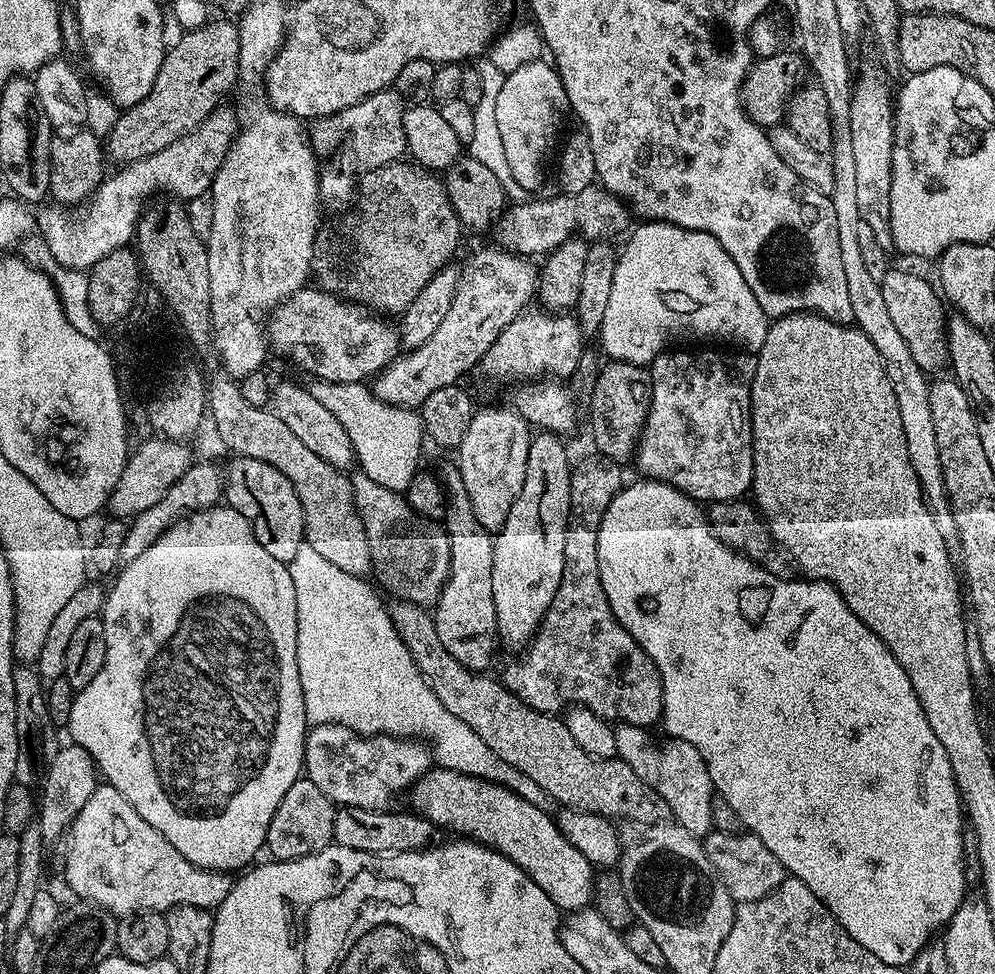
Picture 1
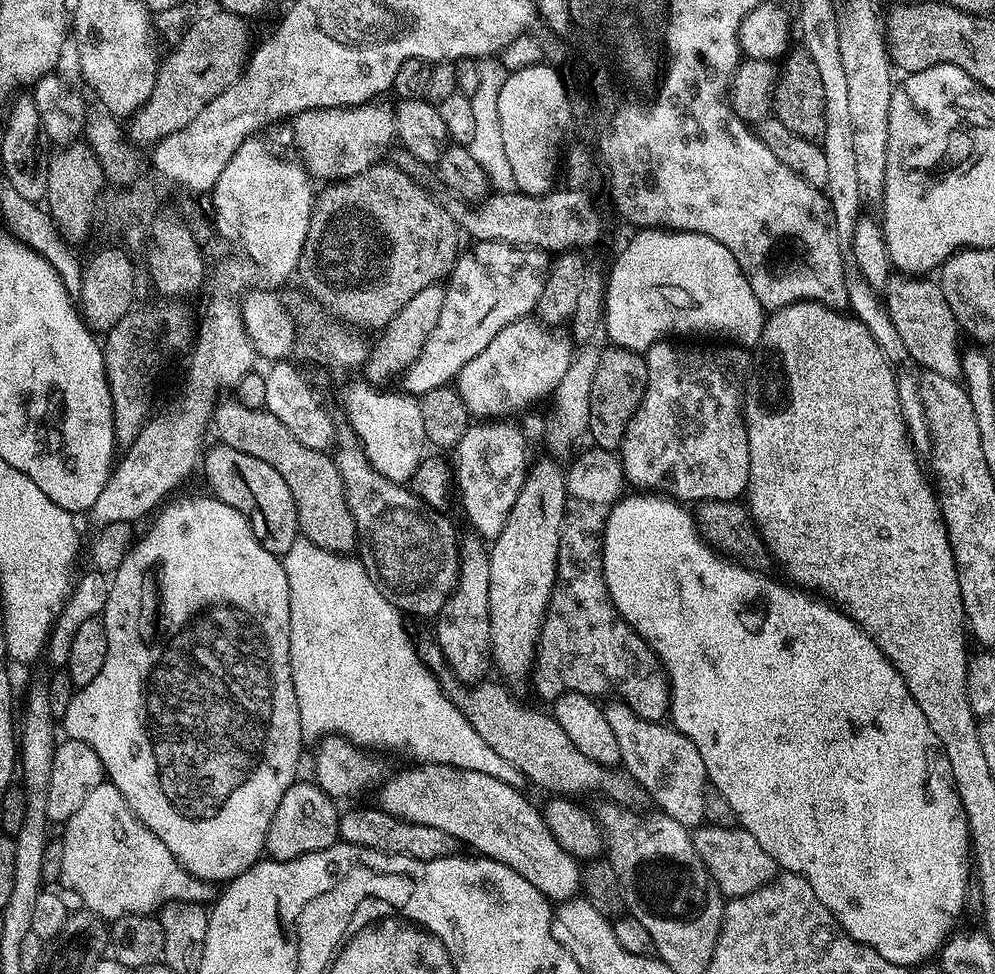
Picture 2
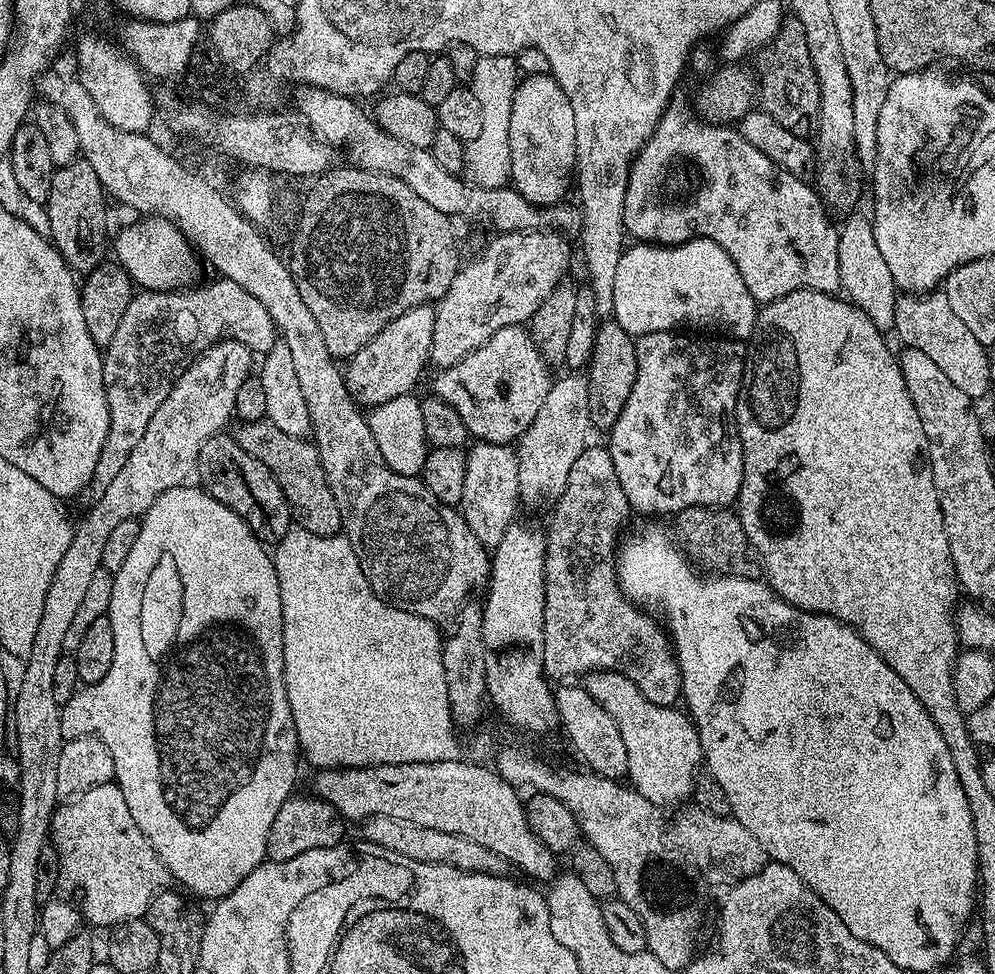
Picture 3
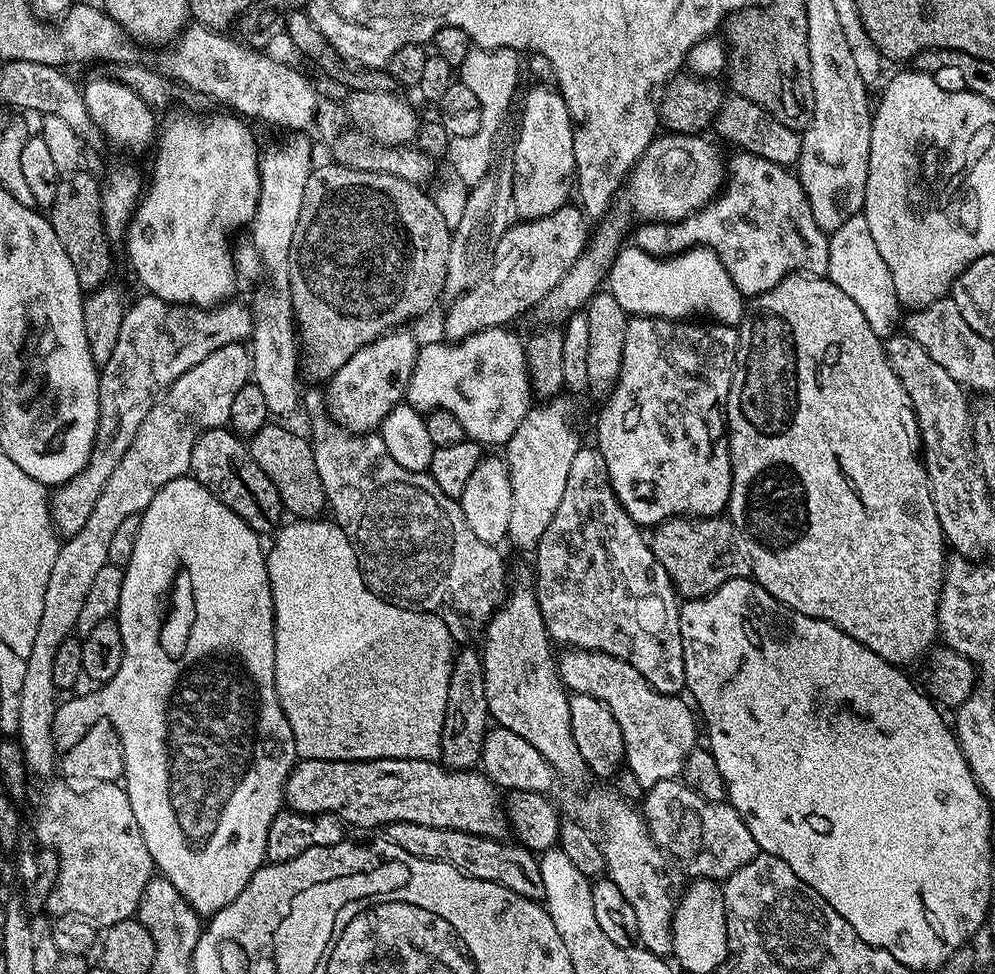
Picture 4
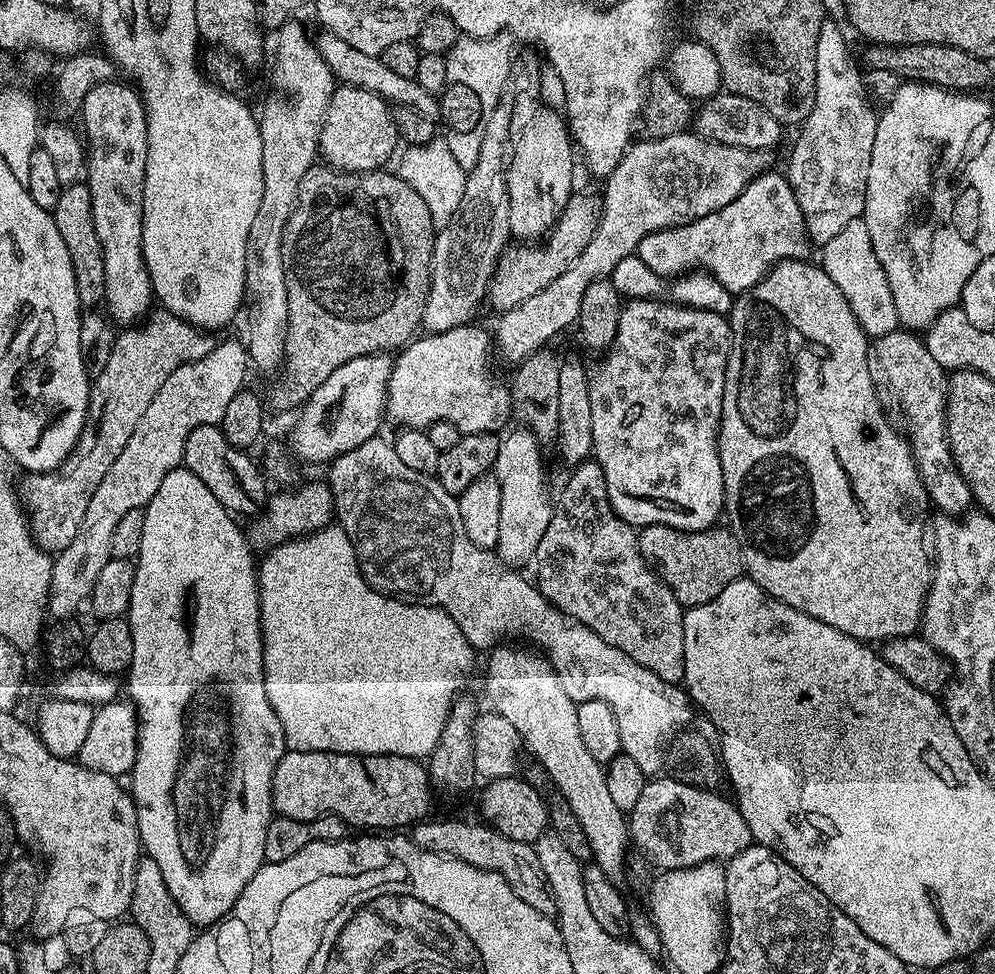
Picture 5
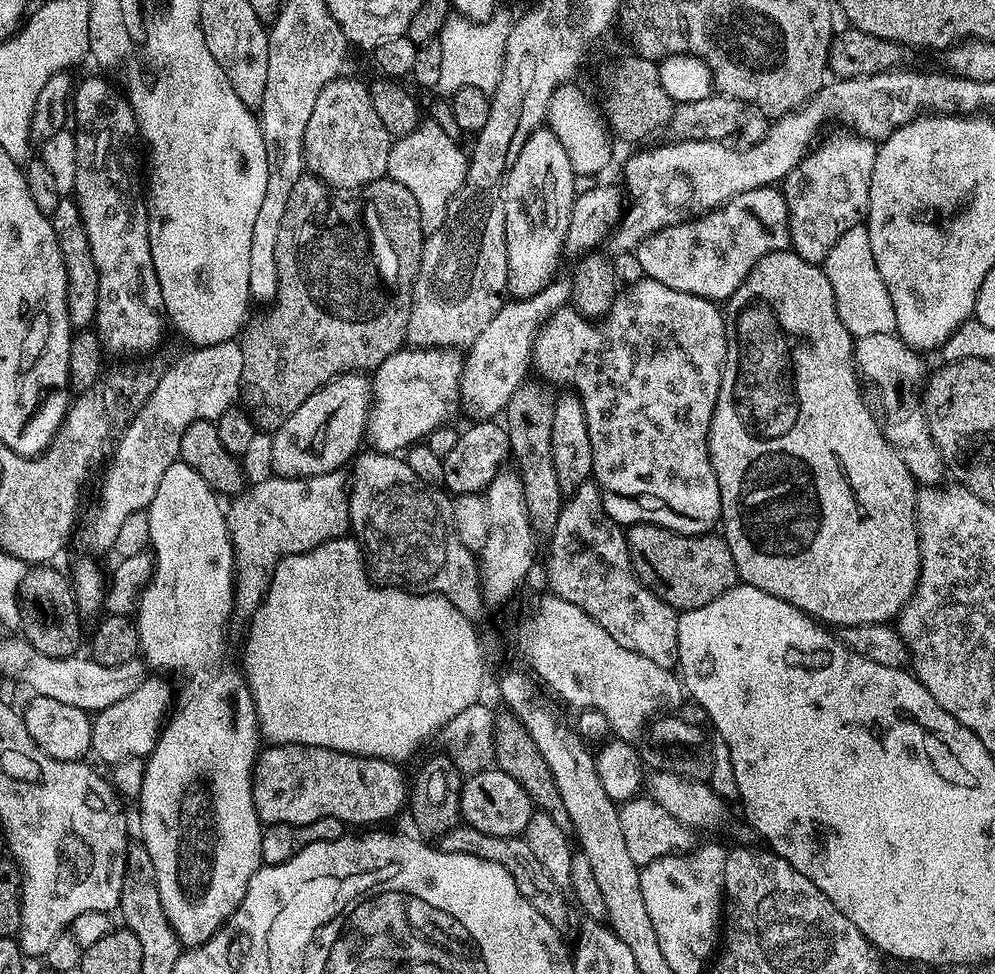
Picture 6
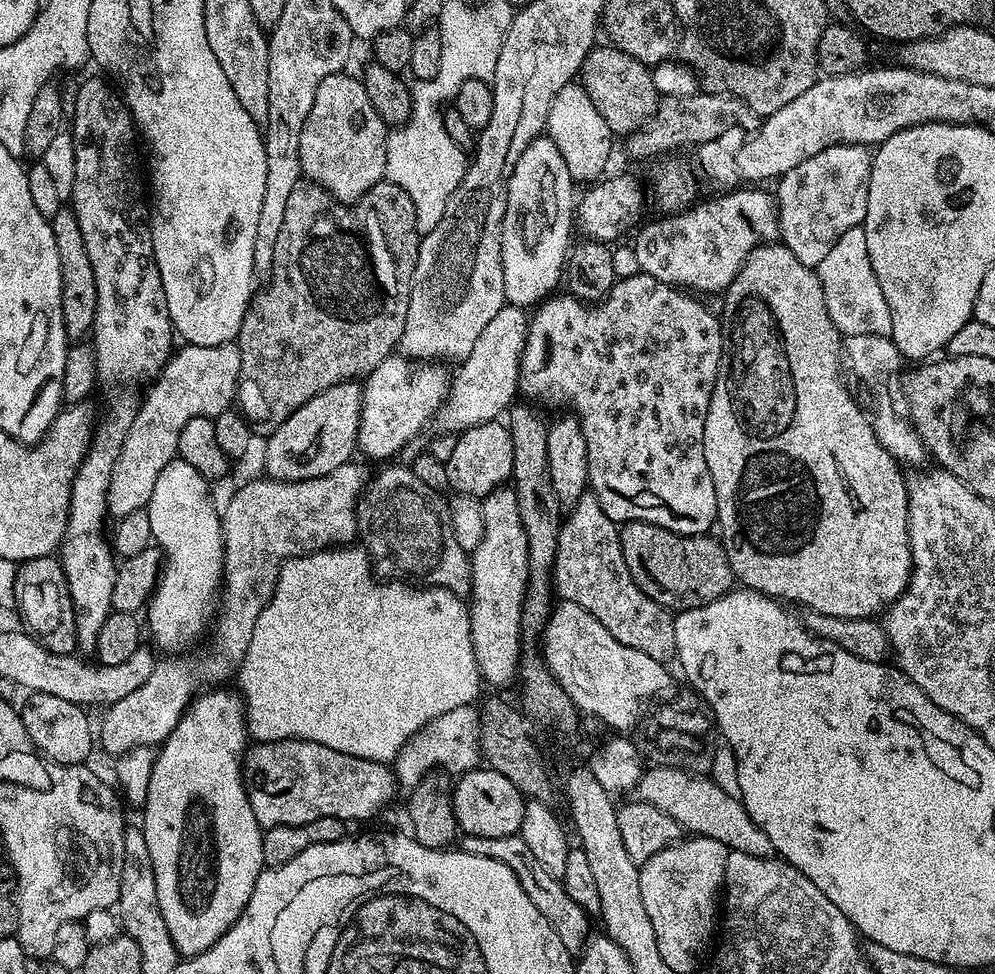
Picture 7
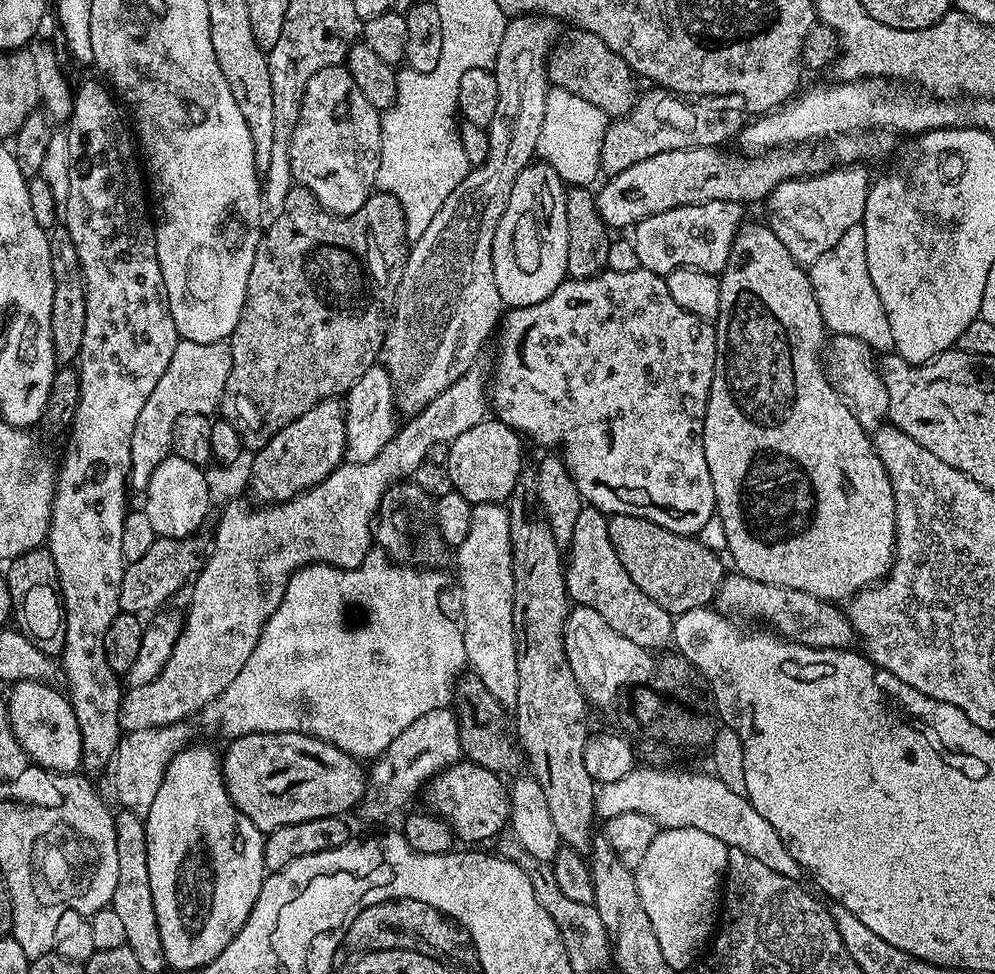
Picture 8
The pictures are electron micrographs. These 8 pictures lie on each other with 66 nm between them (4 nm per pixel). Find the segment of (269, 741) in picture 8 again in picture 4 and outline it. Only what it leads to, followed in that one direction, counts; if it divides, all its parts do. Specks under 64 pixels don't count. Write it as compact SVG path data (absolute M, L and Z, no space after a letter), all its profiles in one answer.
M300 760L288 775L284 804L307 816L329 812L356 828L418 822L495 840L504 840L510 832L501 793L483 771L449 770L436 760Z

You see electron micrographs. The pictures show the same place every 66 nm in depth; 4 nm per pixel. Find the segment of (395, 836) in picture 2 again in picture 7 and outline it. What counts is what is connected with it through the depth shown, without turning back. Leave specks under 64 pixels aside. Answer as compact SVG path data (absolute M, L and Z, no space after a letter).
M519 834L506 838L478 838L477 836L461 835L458 840L458 848L459 851L478 854L482 858L494 858L494 862L502 862L506 866L510 866L510 870L514 870L518 882L522 882L522 890L526 890L526 898L530 898L530 902L534 902L538 914L542 914L542 918L546 918L546 922L550 922L554 926L558 938L562 938L562 946L566 946L566 950L573 954L583 952L584 945L590 939L588 913L582 910L582 906L578 906L578 902L574 902L574 898L570 898L570 894L566 894L564 885L560 881L555 880L550 874L546 874L544 867L538 866L538 858L534 858L534 854L530 854L530 850L526 850L526 842L522 842Z

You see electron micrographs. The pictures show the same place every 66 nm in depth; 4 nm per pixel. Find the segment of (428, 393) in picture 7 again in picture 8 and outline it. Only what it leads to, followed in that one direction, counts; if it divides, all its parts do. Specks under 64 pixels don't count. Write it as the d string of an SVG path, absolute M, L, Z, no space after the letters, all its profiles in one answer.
M383 366L366 370L366 374L362 374L362 378L358 378L358 382L354 382L354 386L346 393L342 407L344 409L344 421L346 422L344 460L349 464L365 464L370 462L370 458L378 458L378 450L382 450L382 446L386 446L386 442L390 442L392 435L398 431L396 395L392 393L392 383L387 370Z

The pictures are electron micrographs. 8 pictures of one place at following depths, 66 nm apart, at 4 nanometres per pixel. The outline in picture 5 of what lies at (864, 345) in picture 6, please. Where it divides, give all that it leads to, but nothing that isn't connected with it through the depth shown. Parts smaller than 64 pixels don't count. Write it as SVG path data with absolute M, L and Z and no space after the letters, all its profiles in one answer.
M897 330L875 337L870 348L875 367L892 387L900 408L904 411L906 439L912 448L912 457L924 483L929 501L940 507L946 516L959 517L973 507L974 501L968 480L958 470L948 444L948 376L946 370L930 354L923 339L915 331Z

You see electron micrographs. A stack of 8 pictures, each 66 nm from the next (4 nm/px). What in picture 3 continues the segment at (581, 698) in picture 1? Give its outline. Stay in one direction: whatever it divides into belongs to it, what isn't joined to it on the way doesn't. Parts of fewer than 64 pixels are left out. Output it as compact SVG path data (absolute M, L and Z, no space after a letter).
M586 446L582 450L582 454L578 454L578 458L570 470L570 478L566 478L566 490L562 490L560 499L555 501L553 508L556 509L552 512L552 521L549 522L548 528L546 527L544 537L544 674L549 681L564 682L569 679L567 676L580 678L589 672L621 672L626 678L630 678L630 682L634 682L634 686L638 686L638 690L642 690L642 694L650 702L672 706L682 696L682 674L676 661L676 649L672 646L669 633L661 625L660 629L655 624L657 621L649 613L637 608L625 596L616 580L616 553L622 540L622 533L625 531L625 529L623 530L624 523L627 522L628 516L630 517L630 509L626 494L622 490L622 482L618 482L618 474L614 474L614 460L610 458L607 447L592 447Z

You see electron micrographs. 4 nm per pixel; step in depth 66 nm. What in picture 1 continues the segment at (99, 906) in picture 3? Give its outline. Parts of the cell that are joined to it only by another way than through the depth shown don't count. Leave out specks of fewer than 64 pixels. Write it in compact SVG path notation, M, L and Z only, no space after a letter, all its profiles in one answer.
M101 783L90 794L90 802L82 806L77 814L76 821L66 833L66 851L64 853L64 870L62 879L77 892L81 901L97 904L99 908L105 908L113 916L133 916L136 912L163 912L167 913L174 906L198 906L215 910L230 894L234 880L227 872L211 872L205 868L194 866L114 786L110 783Z

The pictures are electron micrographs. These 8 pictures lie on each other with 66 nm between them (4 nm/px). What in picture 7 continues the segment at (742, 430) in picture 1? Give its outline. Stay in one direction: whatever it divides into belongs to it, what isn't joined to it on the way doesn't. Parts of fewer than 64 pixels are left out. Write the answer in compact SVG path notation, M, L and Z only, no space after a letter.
M642 271L637 276L617 279L616 285L608 291L603 301L593 303L591 306L571 294L560 295L553 295L531 313L528 321L528 337L524 340L524 353L520 355L519 391L525 392L529 396L525 397L532 402L541 400L544 404L572 404L571 411L580 420L584 431L588 455L588 488L598 498L602 510L606 510L611 520L617 522L641 520L683 536L705 535L711 529L708 527L716 524L714 478L710 478L710 470L706 467L704 431L706 414L710 410L710 398L716 389L720 359L724 353L724 329L717 313L715 316L706 305L699 304L695 300L697 299L695 295L685 294L679 287L664 284L658 278L647 276Z

